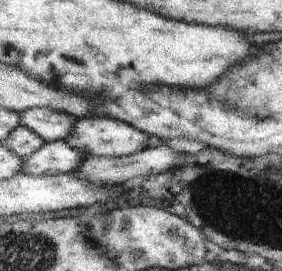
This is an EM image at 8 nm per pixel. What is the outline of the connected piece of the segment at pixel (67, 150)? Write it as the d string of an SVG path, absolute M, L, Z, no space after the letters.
M49 141L40 146L28 159L23 160L21 173L40 177L75 173L85 156L65 141Z

